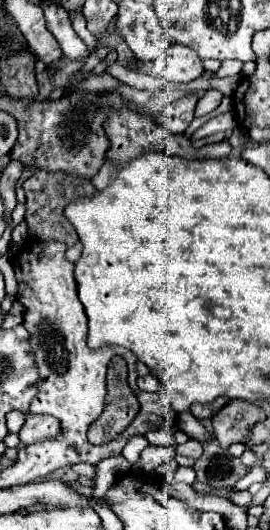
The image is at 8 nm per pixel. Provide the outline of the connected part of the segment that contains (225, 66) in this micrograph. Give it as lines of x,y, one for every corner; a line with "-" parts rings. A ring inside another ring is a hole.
225,60
216,72
218,78
229,76
239,77
242,73
243,62
239,60

